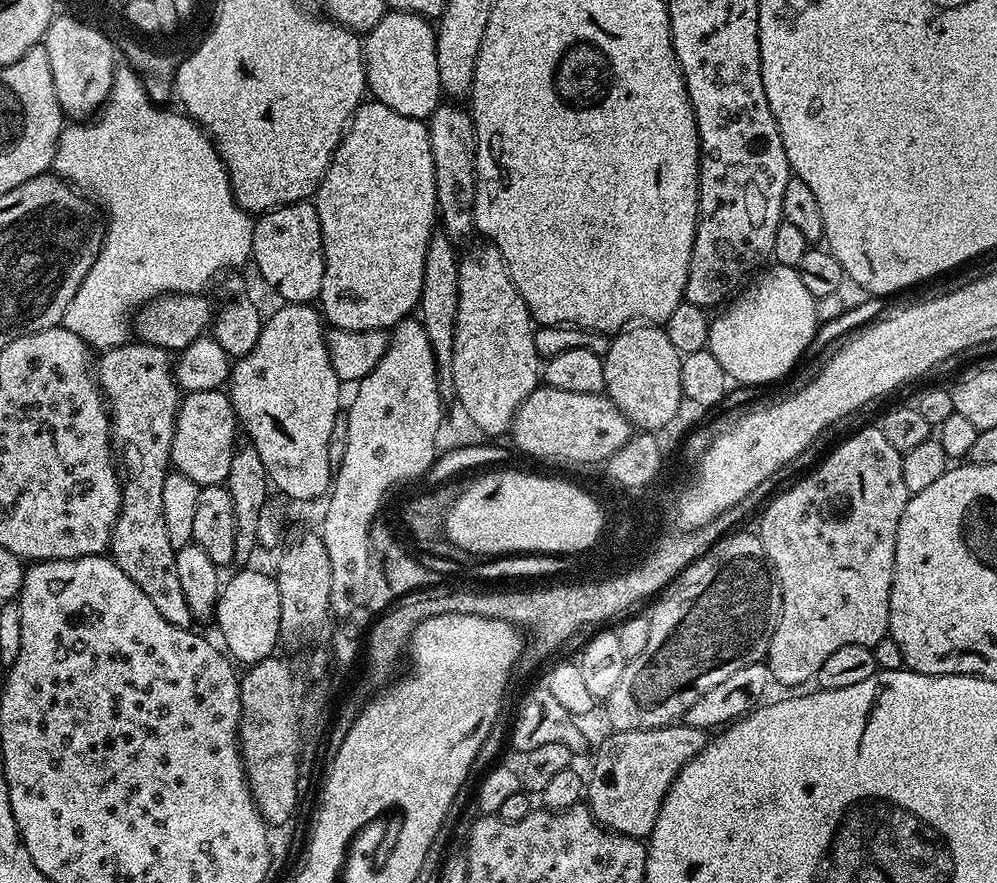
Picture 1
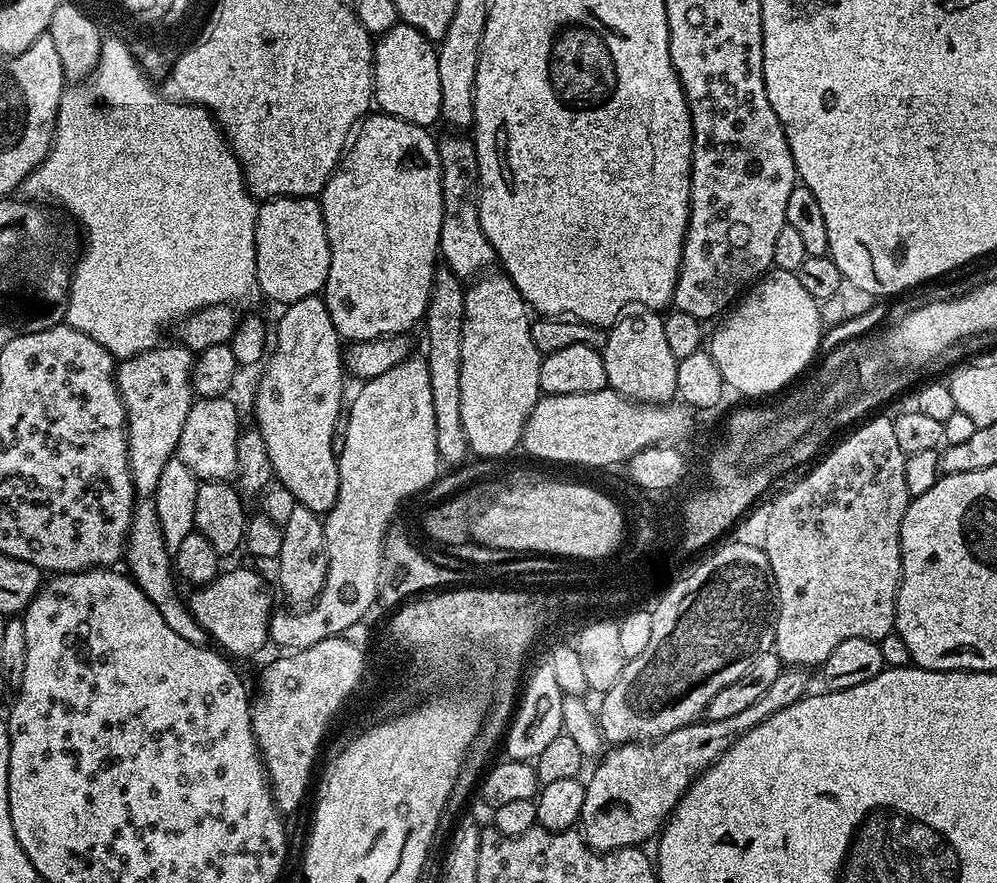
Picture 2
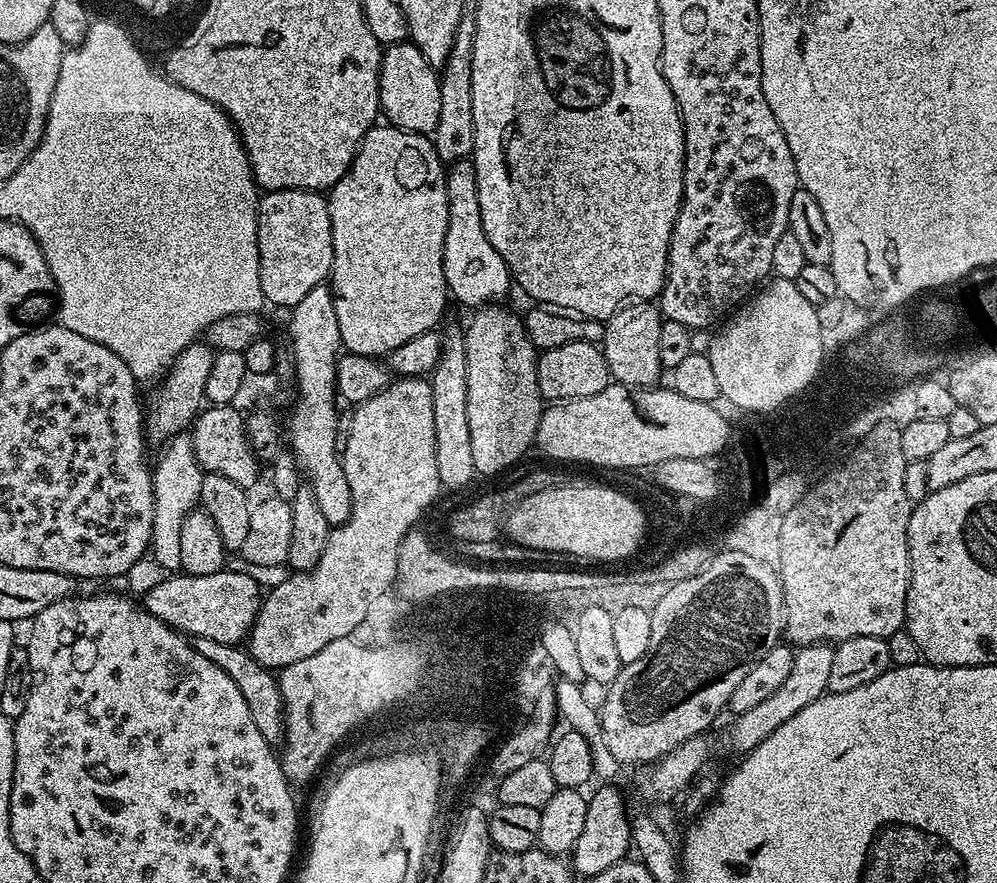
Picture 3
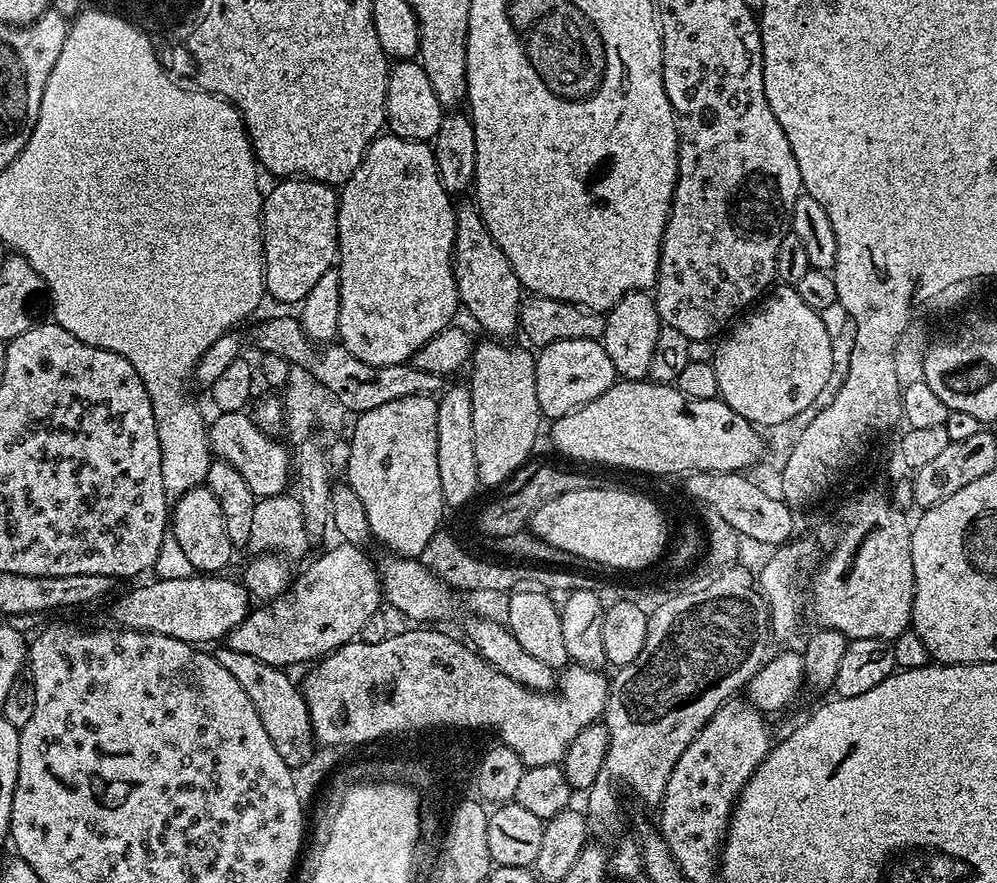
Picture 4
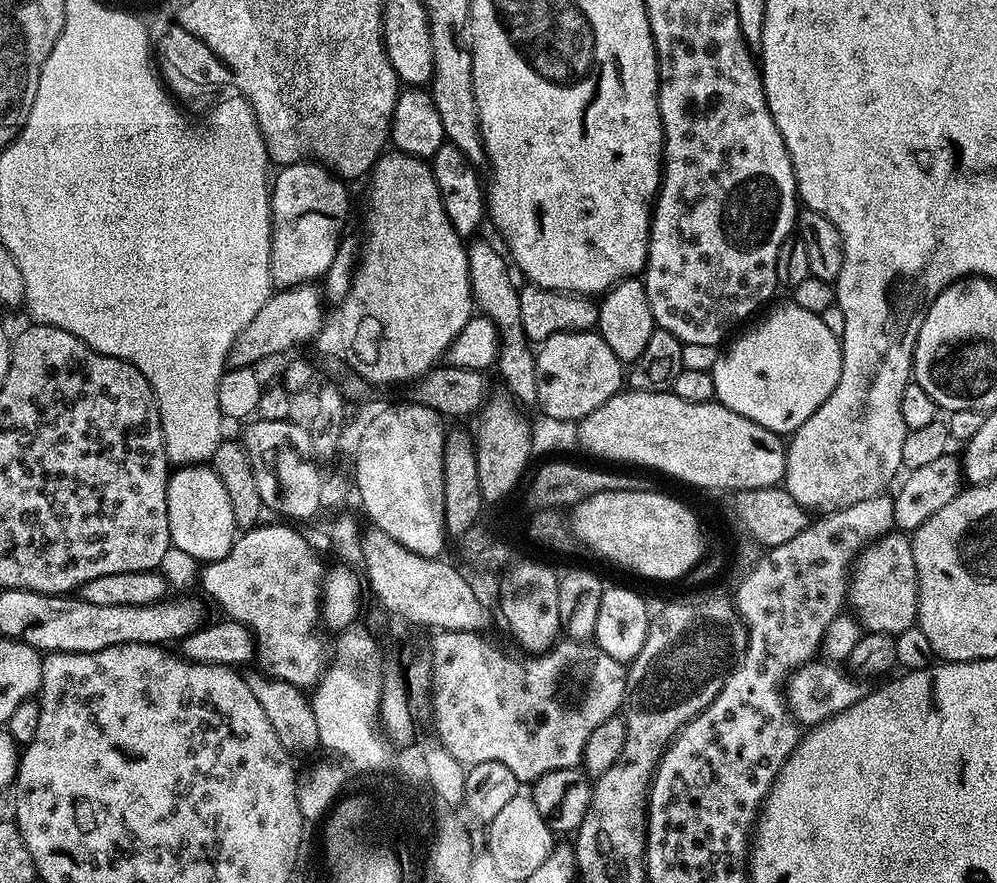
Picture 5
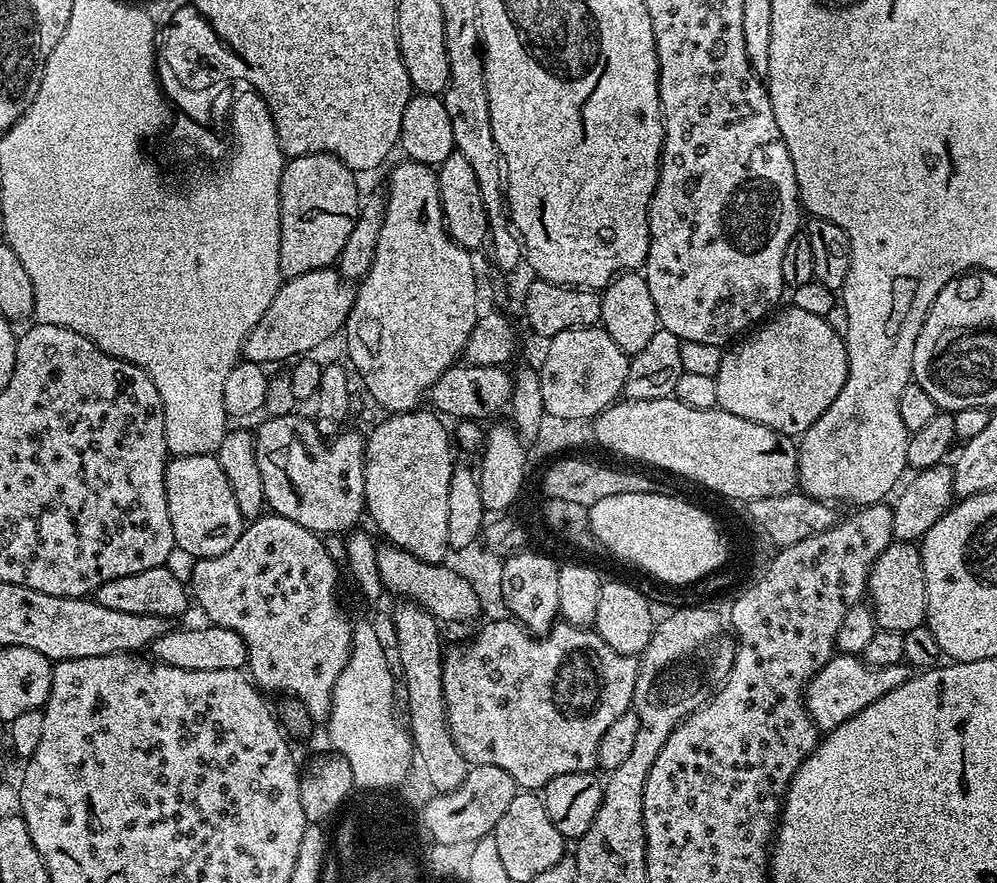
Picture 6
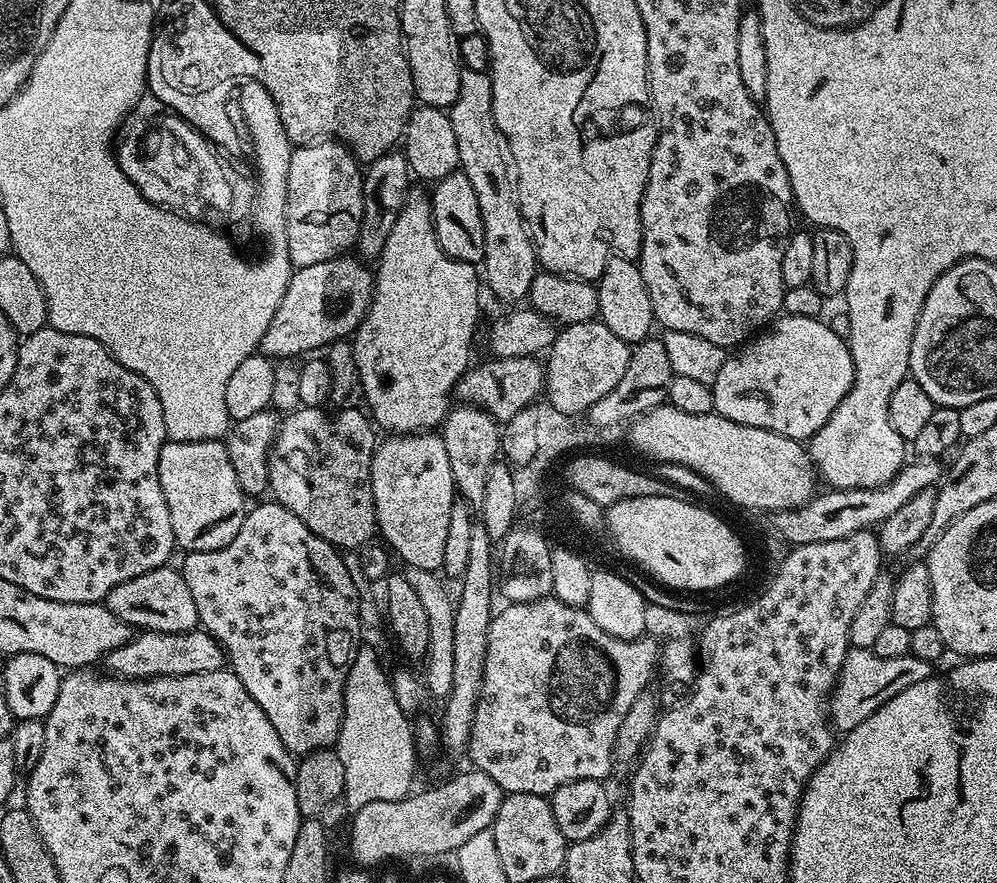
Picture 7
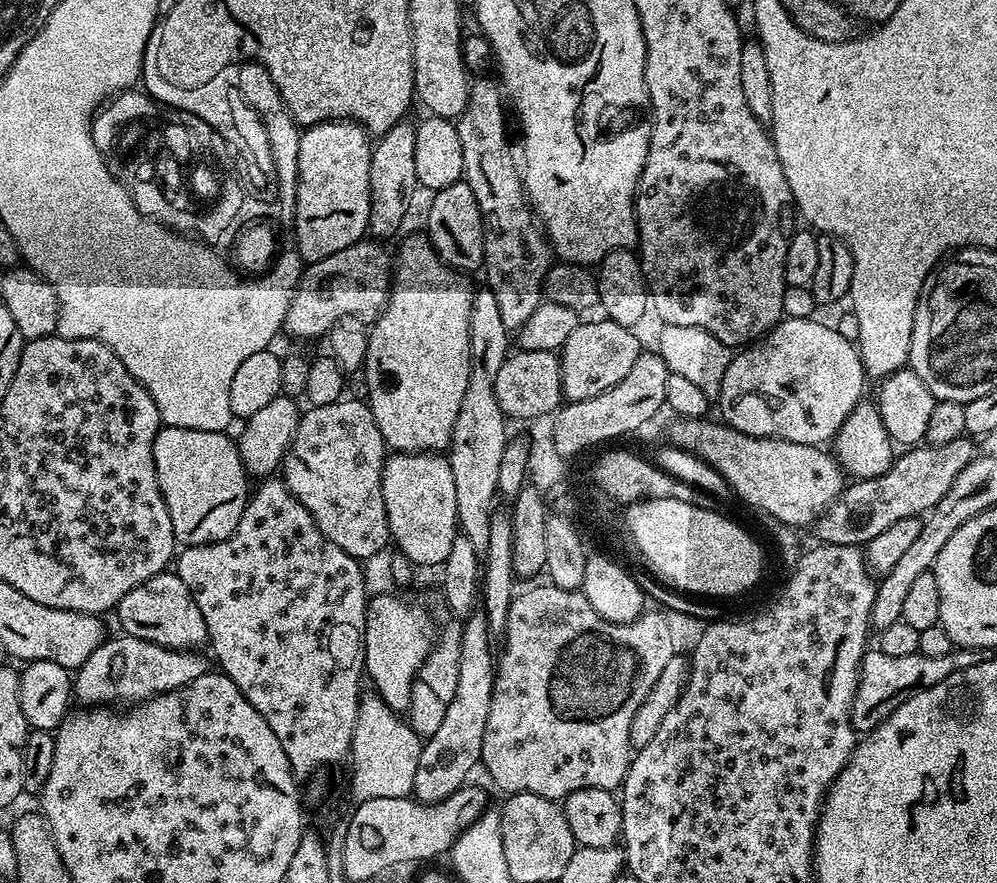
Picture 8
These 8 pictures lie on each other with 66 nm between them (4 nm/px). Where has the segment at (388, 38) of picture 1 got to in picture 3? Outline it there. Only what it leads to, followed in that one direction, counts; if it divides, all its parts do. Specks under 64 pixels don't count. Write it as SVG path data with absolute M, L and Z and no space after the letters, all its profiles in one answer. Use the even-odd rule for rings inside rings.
M411 42L387 45L380 58L380 110L383 119L404 132L430 134L438 126L441 107L440 78L437 69L426 62L422 50Z

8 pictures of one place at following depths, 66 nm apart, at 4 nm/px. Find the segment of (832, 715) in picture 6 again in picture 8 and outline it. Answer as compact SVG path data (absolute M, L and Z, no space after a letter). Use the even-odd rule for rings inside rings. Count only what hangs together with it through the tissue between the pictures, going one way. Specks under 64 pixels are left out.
M971 648L953 651L952 655L946 658L926 658L919 654L907 656L906 658L890 658L890 654L882 654L879 650L865 652L864 660L860 663L860 681L856 687L854 702L852 703L852 725L856 727L857 733L867 734L873 732L890 714L894 714L894 710L898 710L898 706L903 700L908 699L917 689L934 686L938 682L942 682L957 668L969 668L977 664L981 659L981 653Z

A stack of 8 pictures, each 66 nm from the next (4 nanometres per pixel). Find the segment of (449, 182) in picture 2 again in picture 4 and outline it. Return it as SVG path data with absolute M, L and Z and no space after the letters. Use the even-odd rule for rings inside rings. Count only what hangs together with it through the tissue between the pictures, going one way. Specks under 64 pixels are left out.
M472 202L459 205L456 208L456 237L452 247L452 269L463 311L468 311L488 331L485 333L491 334L493 337L512 338L508 336L517 335L520 326L520 302L522 299L520 280L514 274L506 254L502 254L498 242L494 242L494 238L486 230L486 222L482 218L480 209Z

